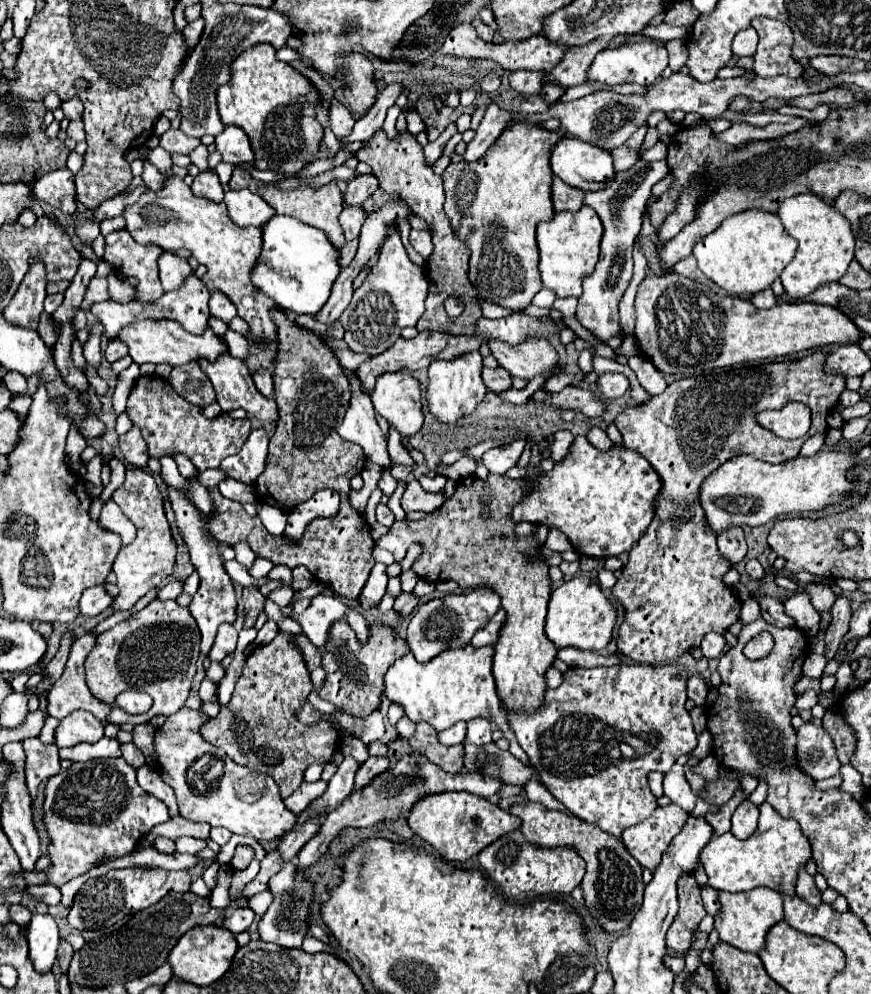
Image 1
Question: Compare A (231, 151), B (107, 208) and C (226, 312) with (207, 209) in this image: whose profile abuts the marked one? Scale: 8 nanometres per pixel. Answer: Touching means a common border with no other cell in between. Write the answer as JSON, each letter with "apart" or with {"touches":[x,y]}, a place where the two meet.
{"A":"apart","B":{"touches":[129,194]},"C":{"touches":[227,297]}}

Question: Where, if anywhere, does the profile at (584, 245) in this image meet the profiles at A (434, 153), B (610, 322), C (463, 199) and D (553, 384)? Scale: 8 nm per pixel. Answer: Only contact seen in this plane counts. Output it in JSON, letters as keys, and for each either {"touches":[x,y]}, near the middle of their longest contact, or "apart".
{"A":"apart","B":{"touches":[599,245]},"C":{"touches":[538,248]},"D":"apart"}

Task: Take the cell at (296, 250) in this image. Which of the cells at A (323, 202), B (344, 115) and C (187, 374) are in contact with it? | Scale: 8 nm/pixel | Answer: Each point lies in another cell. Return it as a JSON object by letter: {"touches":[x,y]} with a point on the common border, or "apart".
{"A":{"touches":[310,225]},"B":"apart","C":"apart"}

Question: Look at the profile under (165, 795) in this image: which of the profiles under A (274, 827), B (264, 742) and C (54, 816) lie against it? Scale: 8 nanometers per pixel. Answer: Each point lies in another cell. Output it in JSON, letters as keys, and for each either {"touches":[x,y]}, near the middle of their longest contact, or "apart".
{"A":{"touches":[171,788]},"B":"apart","C":{"touches":[152,793]}}

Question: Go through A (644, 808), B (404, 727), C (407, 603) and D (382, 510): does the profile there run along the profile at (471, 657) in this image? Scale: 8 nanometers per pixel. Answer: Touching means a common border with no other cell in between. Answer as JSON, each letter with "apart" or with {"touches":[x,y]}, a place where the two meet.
{"A":{"touches":[517,738]},"B":{"touches":[410,720]},"C":"apart","D":"apart"}

